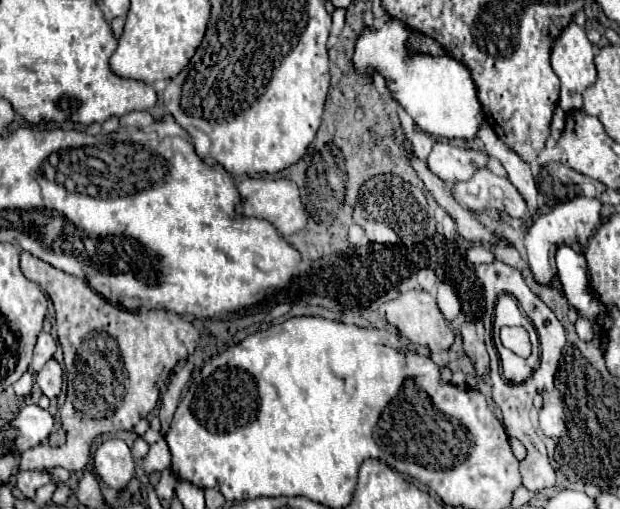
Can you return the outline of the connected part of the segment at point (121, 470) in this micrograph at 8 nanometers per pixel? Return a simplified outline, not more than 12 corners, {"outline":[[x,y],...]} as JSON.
{"outline":[[108,438],[94,452],[94,472],[120,490],[134,476],[124,440]]}

